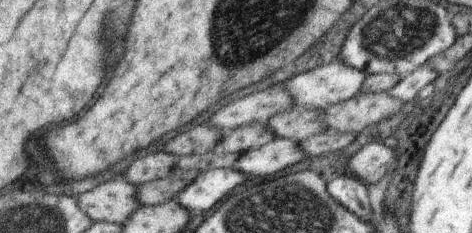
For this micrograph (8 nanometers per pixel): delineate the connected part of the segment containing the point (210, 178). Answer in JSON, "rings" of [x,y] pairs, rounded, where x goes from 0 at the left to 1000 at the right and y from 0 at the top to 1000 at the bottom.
{"rings":[[[479,717],[422,734],[400,798],[371,833],[369,858],[392,901],[422,914],[451,893],[498,798],[515,790],[525,764],[515,738]]]}

